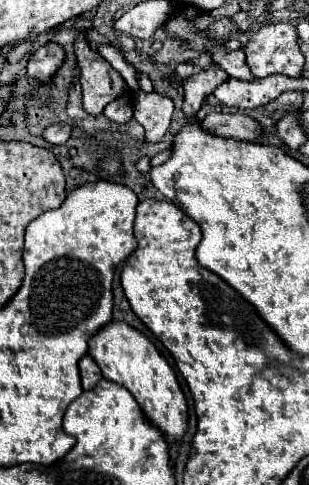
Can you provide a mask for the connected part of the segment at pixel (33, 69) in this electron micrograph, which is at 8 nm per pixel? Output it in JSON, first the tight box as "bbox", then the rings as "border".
{"bbox":[27,42,65,84],"border":[[[49,42],[41,46],[31,58],[27,60],[27,76],[35,82],[49,84],[51,78],[57,74],[65,60],[65,50],[57,42]]]}

